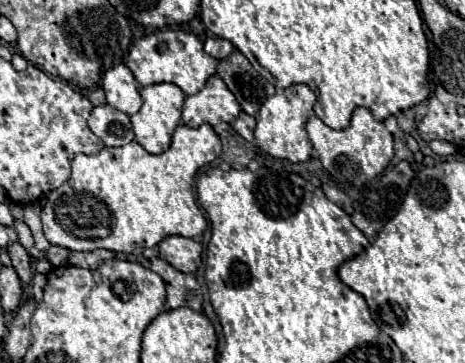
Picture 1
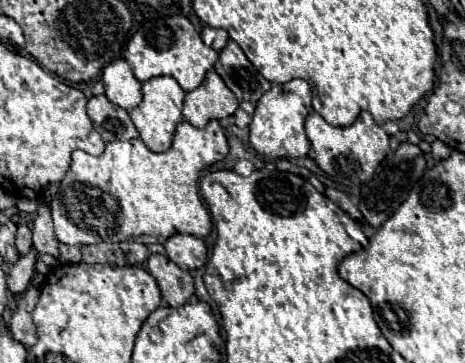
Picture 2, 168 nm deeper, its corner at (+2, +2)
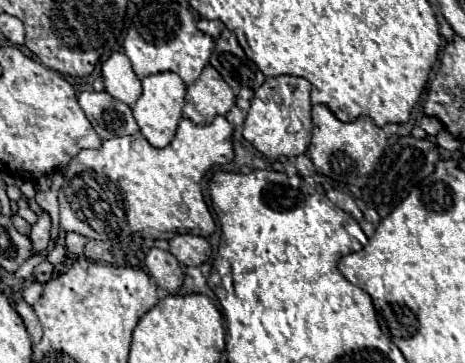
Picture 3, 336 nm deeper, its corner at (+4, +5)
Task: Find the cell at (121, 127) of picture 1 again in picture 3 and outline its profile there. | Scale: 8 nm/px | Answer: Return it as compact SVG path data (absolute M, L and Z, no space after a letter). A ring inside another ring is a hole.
M84 91L80 93L78 103L102 141L138 133L138 125L132 117L130 107L110 97L106 91Z

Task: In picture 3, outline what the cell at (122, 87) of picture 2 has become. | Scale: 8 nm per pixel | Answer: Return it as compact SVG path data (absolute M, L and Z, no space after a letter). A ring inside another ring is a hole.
M114 53L102 65L102 79L104 79L106 91L114 99L118 99L126 105L134 105L138 101L138 97L142 95L140 79L132 71L130 59L124 53Z

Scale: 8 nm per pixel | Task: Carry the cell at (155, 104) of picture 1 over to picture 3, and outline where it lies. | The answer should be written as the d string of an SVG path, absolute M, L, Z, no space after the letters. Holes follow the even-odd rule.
M156 73L142 79L142 97L132 107L132 113L136 113L136 123L140 127L140 133L146 137L146 141L152 147L166 147L176 133L178 121L182 119L182 107L184 107L184 95L186 85L176 73Z

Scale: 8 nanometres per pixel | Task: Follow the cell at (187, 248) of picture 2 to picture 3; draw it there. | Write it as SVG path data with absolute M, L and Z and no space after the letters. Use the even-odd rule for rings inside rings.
M176 235L170 239L170 253L186 267L190 265L202 265L210 259L210 243L204 237L198 235Z

